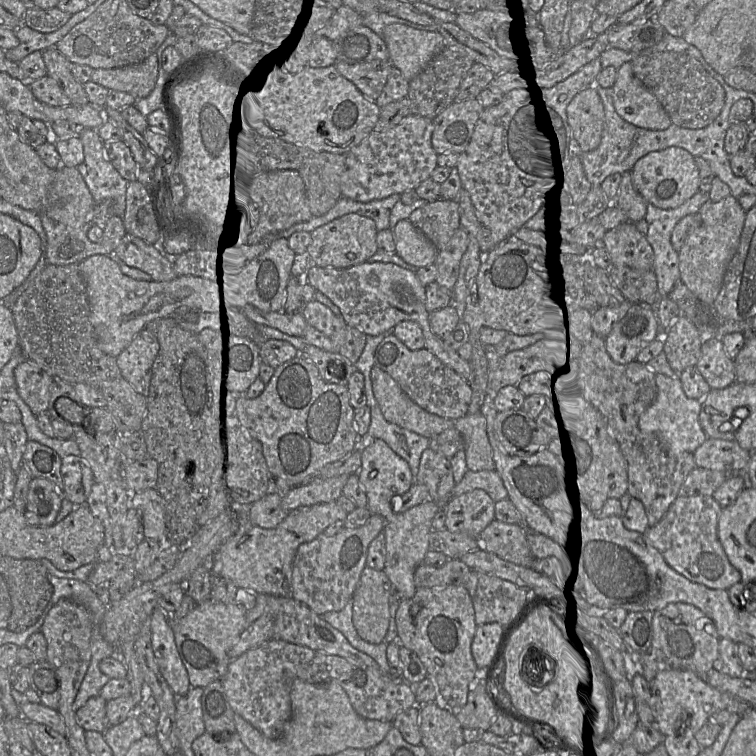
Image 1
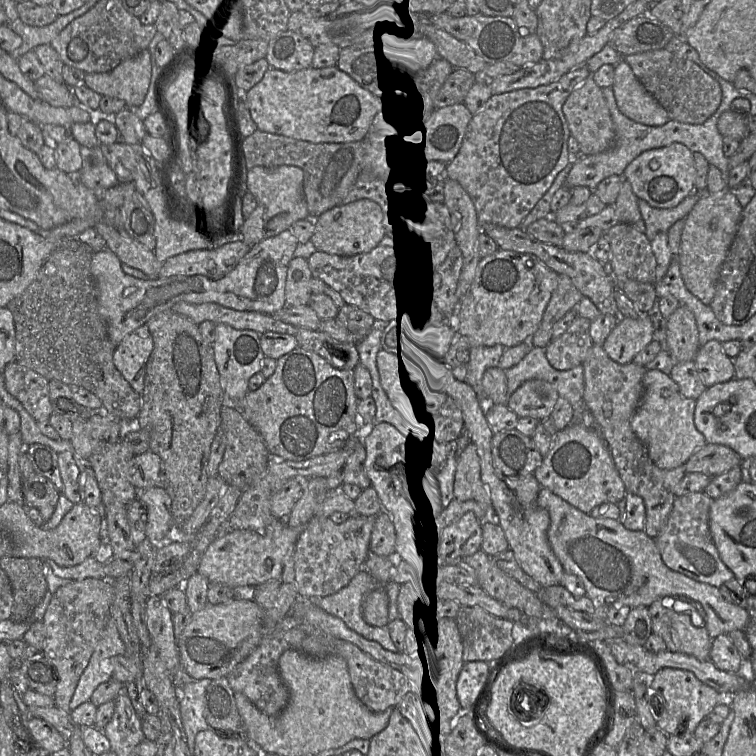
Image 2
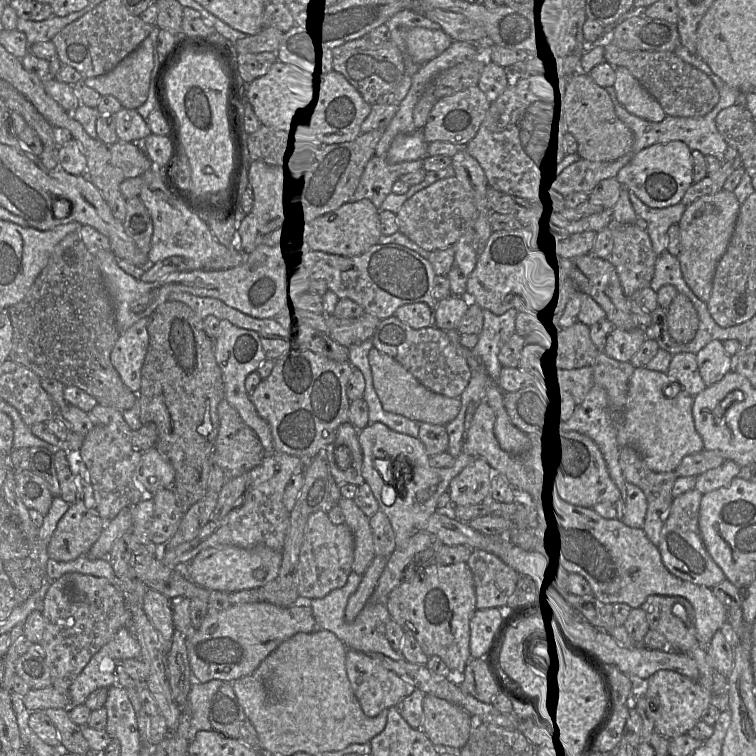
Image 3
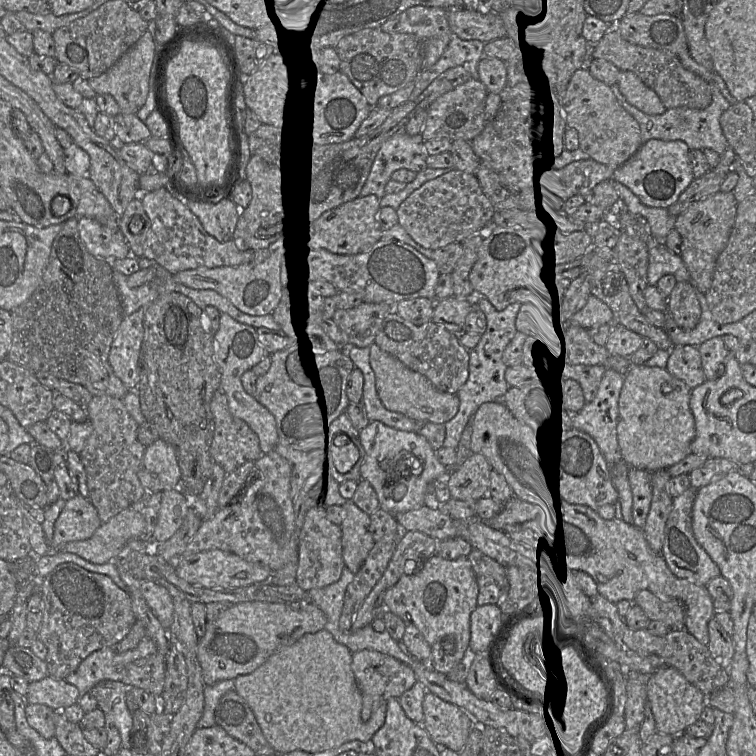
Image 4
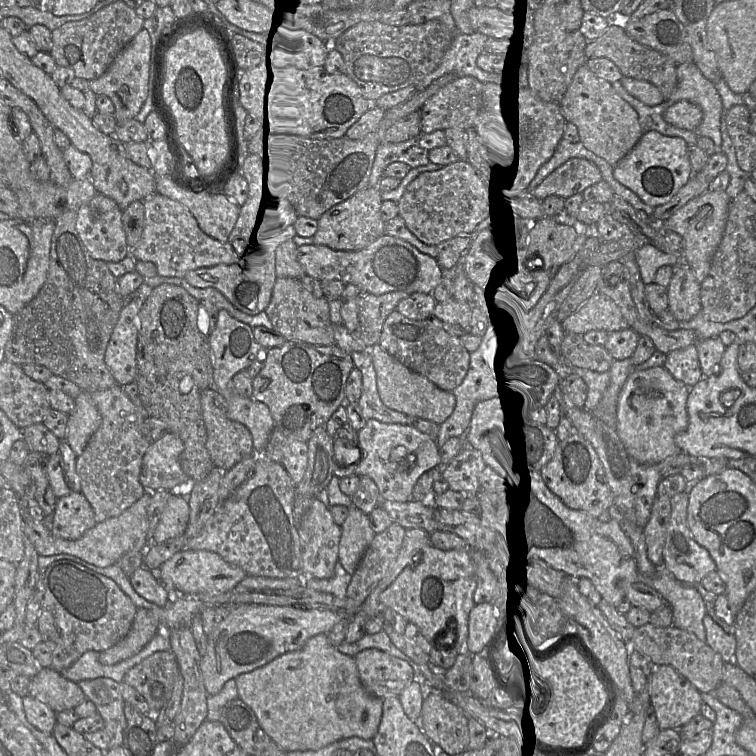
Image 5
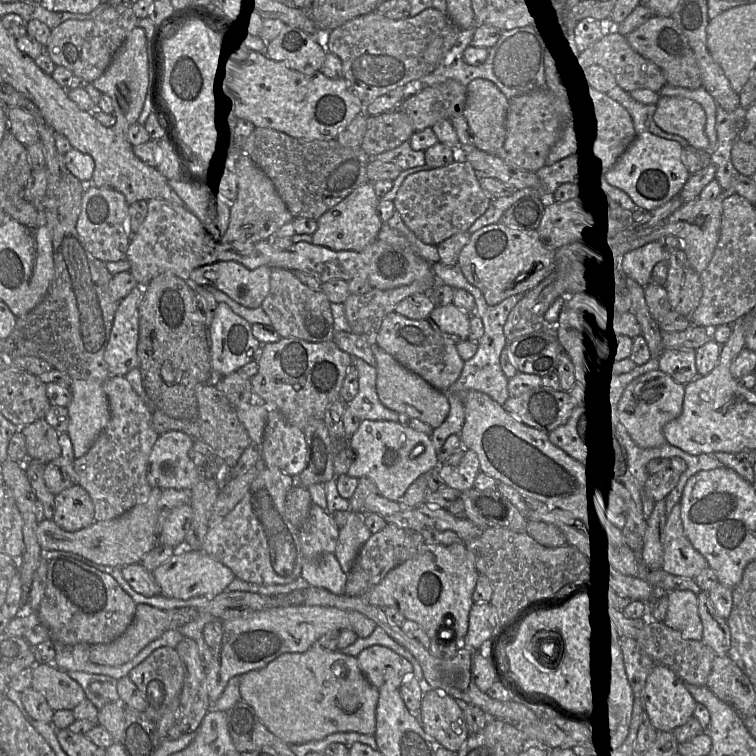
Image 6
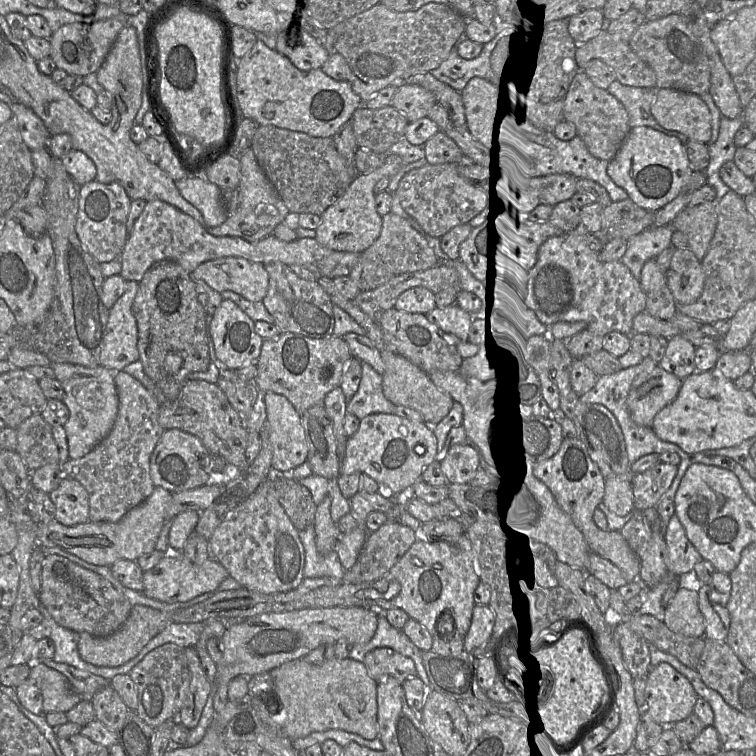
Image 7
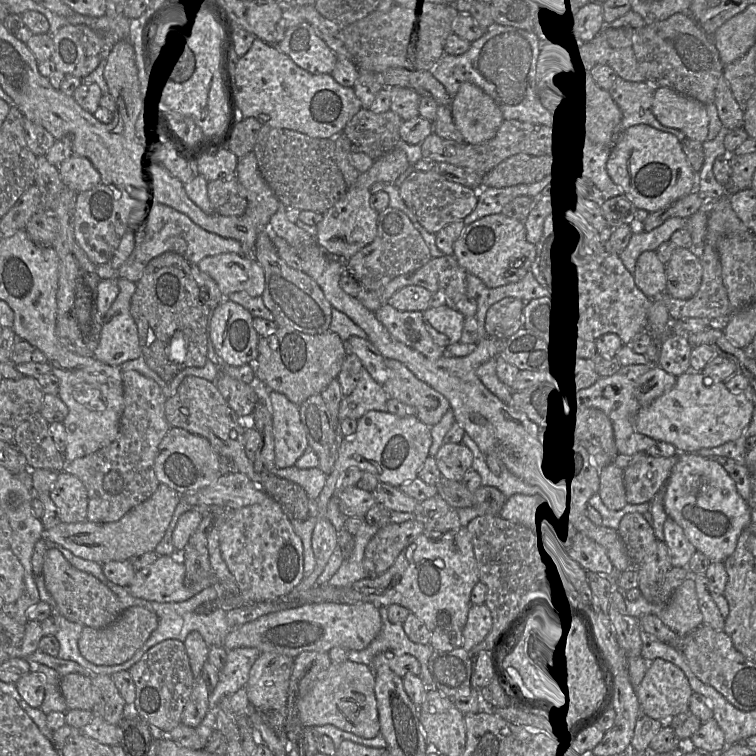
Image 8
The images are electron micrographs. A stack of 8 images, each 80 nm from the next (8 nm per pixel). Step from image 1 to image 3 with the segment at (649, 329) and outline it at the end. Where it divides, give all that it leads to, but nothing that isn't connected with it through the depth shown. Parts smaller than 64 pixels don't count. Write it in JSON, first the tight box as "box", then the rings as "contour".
{"box":[603,327,647,362],"contour":[[[613,327],[607,336],[603,350],[609,357],[617,361],[630,362],[647,338],[645,329],[641,327],[633,330]]]}

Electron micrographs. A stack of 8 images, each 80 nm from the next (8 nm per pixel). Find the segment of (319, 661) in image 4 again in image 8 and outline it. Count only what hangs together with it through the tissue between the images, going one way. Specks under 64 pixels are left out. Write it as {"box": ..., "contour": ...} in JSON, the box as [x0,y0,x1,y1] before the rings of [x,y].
{"box":[297,659,380,739],"contour":[[[349,659],[341,663],[332,662],[324,675],[297,700],[302,727],[330,724],[364,739],[376,737],[380,725],[374,687],[375,676],[370,666]]]}

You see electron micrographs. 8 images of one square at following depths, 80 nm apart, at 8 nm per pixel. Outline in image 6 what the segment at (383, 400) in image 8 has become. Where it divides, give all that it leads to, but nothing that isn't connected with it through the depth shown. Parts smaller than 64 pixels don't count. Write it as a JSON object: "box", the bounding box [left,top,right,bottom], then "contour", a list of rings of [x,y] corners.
{"box":[346,358,399,421],"contour":[[[352,358],[358,371],[358,392],[346,406],[361,420],[399,421],[399,413],[383,405],[376,390],[376,368],[361,358]]]}

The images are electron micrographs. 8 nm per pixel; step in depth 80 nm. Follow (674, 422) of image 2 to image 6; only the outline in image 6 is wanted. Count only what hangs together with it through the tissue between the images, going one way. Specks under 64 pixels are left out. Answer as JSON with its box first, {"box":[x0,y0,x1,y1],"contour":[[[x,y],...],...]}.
{"box":[621,368,684,447],"contour":[[[659,368],[648,371],[628,385],[621,400],[621,423],[640,447],[660,447],[668,443],[663,433],[664,426],[682,413],[684,395],[684,384],[675,381]]]}

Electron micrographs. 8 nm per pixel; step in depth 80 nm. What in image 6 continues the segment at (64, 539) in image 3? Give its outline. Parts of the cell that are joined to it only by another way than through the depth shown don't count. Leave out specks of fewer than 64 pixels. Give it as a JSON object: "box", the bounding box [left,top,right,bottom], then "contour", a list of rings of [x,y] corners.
{"box":[51,484,94,532],"contour":[[[73,484],[55,495],[55,512],[51,520],[68,532],[94,523],[94,505],[88,492],[79,484]]]}

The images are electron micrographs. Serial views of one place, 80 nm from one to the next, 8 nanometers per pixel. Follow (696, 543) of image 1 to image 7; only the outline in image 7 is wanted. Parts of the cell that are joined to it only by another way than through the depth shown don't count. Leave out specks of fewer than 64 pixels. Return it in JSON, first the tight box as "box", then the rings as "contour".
{"box":[664,513,703,576],"contour":[[[676,513],[670,518],[664,537],[667,546],[669,575],[691,576],[694,566],[703,558],[687,538],[685,529]]]}

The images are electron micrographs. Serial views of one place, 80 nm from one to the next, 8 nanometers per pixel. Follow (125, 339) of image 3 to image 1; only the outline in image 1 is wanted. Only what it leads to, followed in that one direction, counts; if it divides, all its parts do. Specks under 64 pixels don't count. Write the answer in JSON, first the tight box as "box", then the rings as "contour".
{"box":[116,328,159,397],"contour":[[[144,328],[116,357],[122,376],[145,397],[149,394],[152,366],[158,352],[159,342],[156,336]]]}

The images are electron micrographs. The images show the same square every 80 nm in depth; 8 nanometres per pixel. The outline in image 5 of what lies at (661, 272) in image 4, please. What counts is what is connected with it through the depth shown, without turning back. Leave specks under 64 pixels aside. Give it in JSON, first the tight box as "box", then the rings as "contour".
{"box":[635,244,681,286],"contour":[[[644,244],[635,250],[635,259],[646,286],[654,283],[655,274],[660,267],[674,267],[681,260],[681,254],[666,253],[651,244]]]}

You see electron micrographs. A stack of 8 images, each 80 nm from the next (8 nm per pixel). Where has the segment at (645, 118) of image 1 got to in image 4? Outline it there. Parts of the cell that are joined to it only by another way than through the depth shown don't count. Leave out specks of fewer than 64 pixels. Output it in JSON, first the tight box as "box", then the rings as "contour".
{"box":[617,71,667,115],"contour":[[[620,71],[617,85],[629,104],[647,115],[660,115],[667,109],[658,95],[646,86],[634,73]]]}

